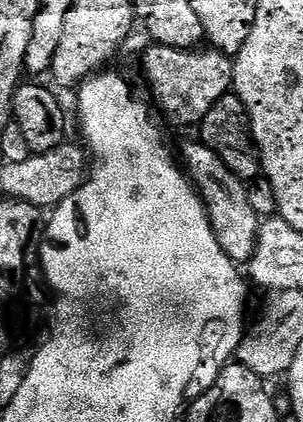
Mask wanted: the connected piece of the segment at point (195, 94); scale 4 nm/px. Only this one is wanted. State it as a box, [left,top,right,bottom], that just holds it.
[142,43,234,126]

